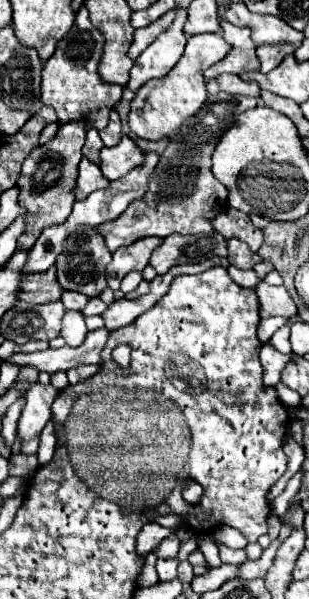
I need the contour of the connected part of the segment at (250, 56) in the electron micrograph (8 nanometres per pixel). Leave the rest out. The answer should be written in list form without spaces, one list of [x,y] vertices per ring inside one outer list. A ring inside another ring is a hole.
[[[221,21],[221,29],[223,29],[223,39],[231,43],[231,51],[225,55],[225,59],[209,67],[205,77],[213,79],[219,77],[221,73],[243,73],[249,69],[259,69],[259,59],[255,55],[257,47],[251,39],[251,31],[237,27],[229,21]]]

